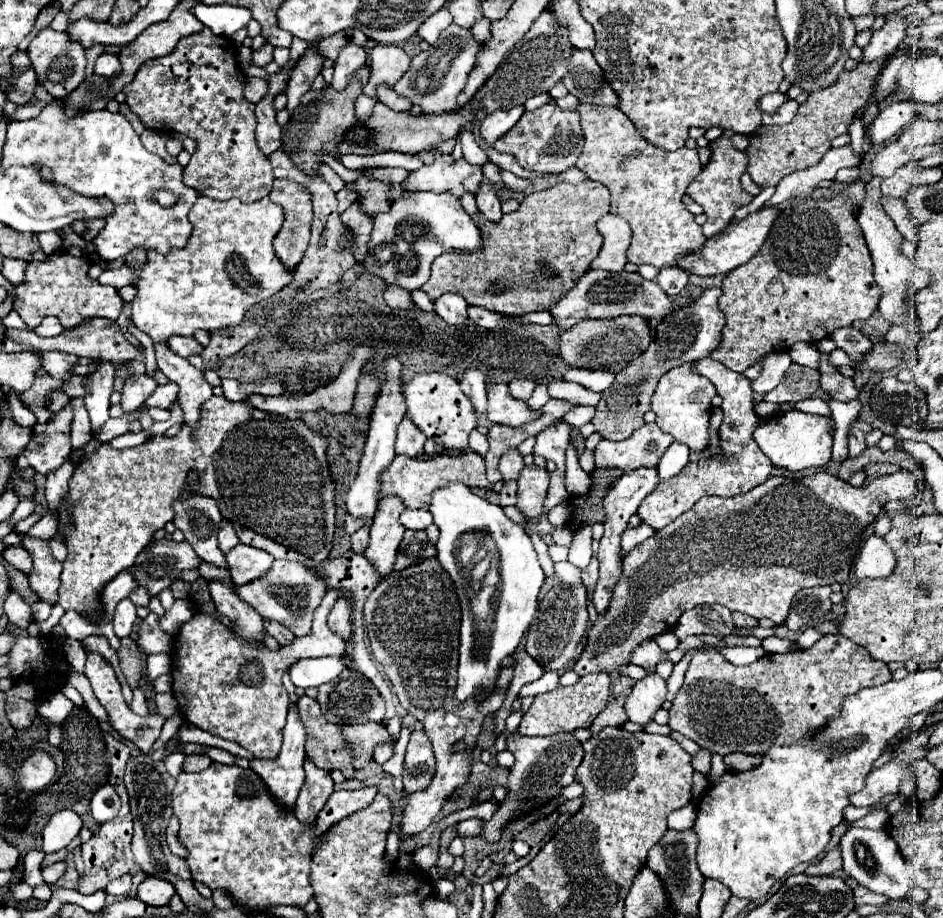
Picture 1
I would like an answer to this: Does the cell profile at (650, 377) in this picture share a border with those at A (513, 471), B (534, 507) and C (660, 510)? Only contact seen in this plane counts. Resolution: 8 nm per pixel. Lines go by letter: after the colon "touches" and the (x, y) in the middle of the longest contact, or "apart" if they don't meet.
A: apart
B: apart
C: touches (700, 357)

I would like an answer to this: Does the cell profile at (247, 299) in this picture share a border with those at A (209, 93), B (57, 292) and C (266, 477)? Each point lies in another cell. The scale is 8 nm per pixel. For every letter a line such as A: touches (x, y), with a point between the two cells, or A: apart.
A: touches (234, 197)
B: touches (105, 284)
C: apart

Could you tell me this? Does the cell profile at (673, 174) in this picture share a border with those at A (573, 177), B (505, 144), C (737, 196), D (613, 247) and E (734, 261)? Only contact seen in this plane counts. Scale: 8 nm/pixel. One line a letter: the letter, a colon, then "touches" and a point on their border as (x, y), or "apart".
A: touches (583, 172)
B: touches (582, 137)
C: touches (693, 180)
D: touches (630, 231)
E: touches (691, 253)

